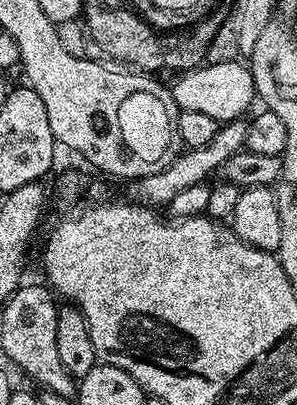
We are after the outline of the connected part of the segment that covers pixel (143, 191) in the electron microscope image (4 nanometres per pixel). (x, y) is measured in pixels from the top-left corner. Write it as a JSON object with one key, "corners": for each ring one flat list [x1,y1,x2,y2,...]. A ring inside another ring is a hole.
{"corners":[[244,119,231,120,222,123,219,134,215,134,215,139,208,146,199,146,182,151,180,156,171,162,163,170,159,170,150,176,143,176,139,180,132,181,128,185,127,193,130,201,146,205,154,210,164,209,175,198,175,194,180,194,182,190,187,190,187,186,206,183,210,178,209,175,216,173,236,152,245,148,245,139,247,138,248,123]]}

